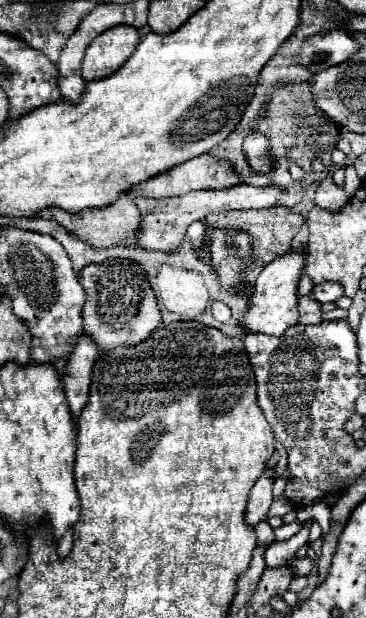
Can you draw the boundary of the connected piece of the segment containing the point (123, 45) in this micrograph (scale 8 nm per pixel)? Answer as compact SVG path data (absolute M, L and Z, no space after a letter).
M115 25L87 47L83 59L83 79L97 81L111 77L133 53L139 43L139 33L131 25Z

